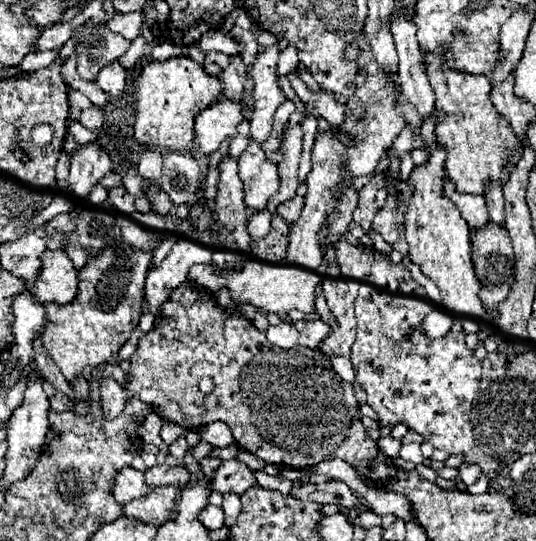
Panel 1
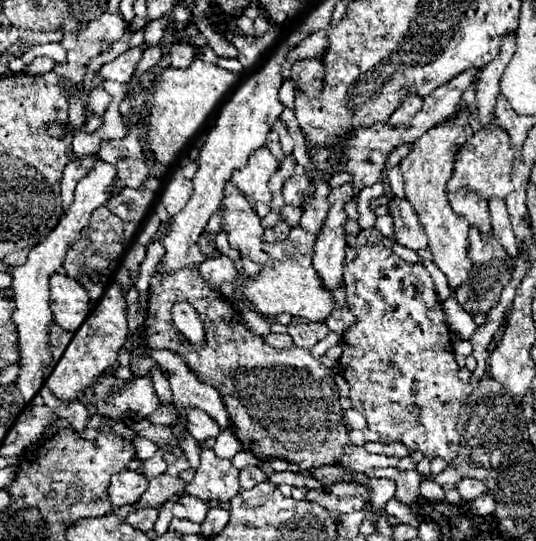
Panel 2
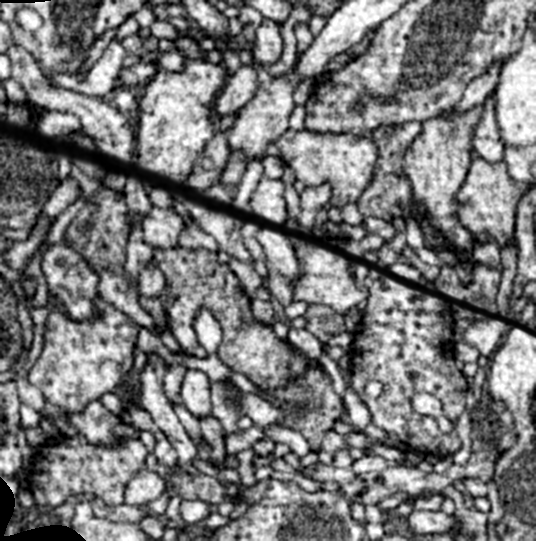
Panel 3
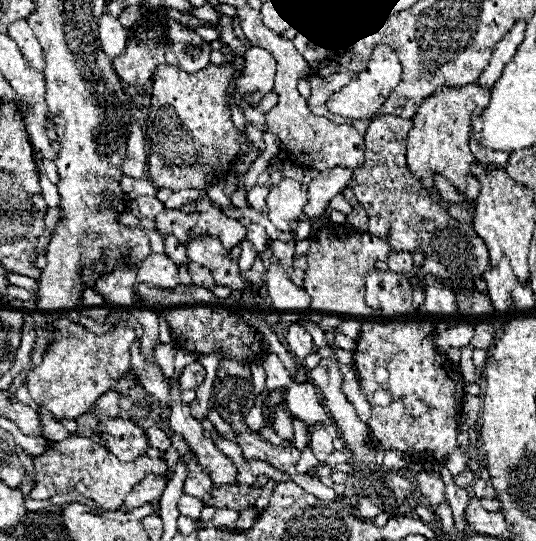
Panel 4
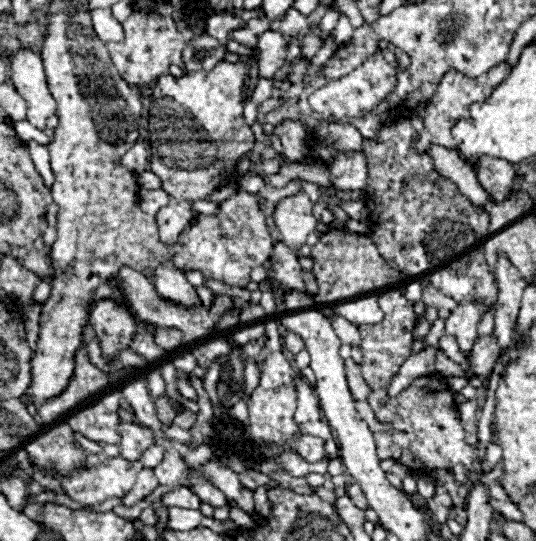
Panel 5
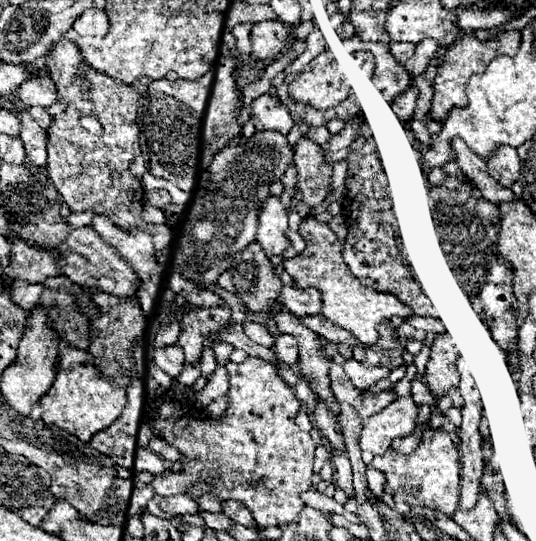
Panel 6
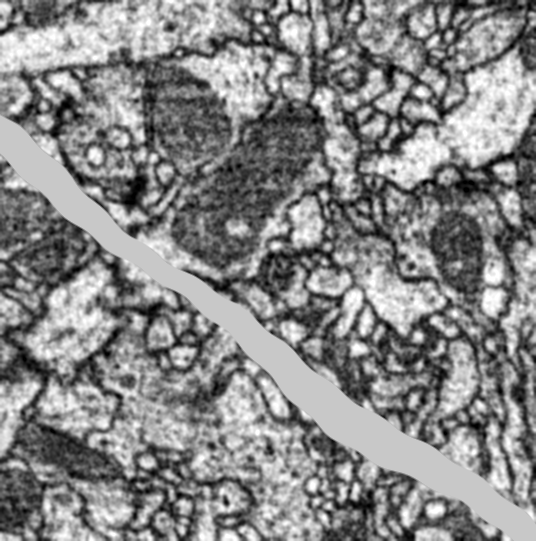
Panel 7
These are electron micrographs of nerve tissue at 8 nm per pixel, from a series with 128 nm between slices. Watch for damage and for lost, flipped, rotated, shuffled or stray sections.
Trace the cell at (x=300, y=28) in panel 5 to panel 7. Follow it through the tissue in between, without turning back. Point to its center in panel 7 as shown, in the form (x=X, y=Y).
(x=166, y=0)

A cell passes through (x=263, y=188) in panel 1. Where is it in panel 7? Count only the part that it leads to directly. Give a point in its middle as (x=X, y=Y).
(x=305, y=216)

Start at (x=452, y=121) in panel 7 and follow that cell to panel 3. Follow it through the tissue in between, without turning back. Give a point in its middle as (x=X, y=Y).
(x=532, y=99)

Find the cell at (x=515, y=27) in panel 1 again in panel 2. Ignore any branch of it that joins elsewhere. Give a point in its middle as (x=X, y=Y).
(x=488, y=85)

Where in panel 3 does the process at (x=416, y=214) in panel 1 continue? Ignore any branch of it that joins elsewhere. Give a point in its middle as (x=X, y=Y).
(x=437, y=163)

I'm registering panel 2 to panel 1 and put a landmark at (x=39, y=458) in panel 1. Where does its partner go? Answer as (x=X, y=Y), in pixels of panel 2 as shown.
(x=27, y=458)

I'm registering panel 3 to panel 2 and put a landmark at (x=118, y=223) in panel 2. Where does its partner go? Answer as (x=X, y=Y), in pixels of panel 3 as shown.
(x=113, y=191)

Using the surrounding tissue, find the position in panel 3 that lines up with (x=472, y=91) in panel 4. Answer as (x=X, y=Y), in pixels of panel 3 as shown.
(x=468, y=93)

